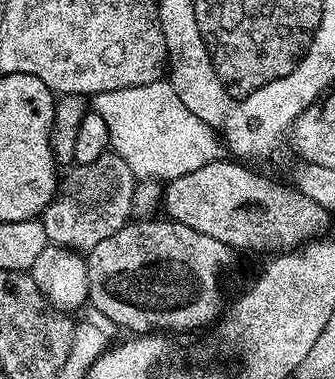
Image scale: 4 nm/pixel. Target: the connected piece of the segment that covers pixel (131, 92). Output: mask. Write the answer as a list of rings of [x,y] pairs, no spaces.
[[[165,80],[95,93],[92,109],[108,127],[110,149],[128,163],[135,178],[165,183],[223,156],[224,145],[218,134],[180,103],[180,95]]]

